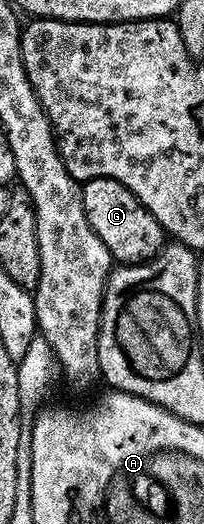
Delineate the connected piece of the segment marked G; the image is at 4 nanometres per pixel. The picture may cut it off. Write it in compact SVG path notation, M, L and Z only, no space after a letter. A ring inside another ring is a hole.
M100 177L84 182L80 186L83 211L87 215L87 223L91 223L91 231L103 241L103 247L113 257L114 262L121 265L139 265L149 261L167 244L167 234L163 226L119 183L113 179Z

